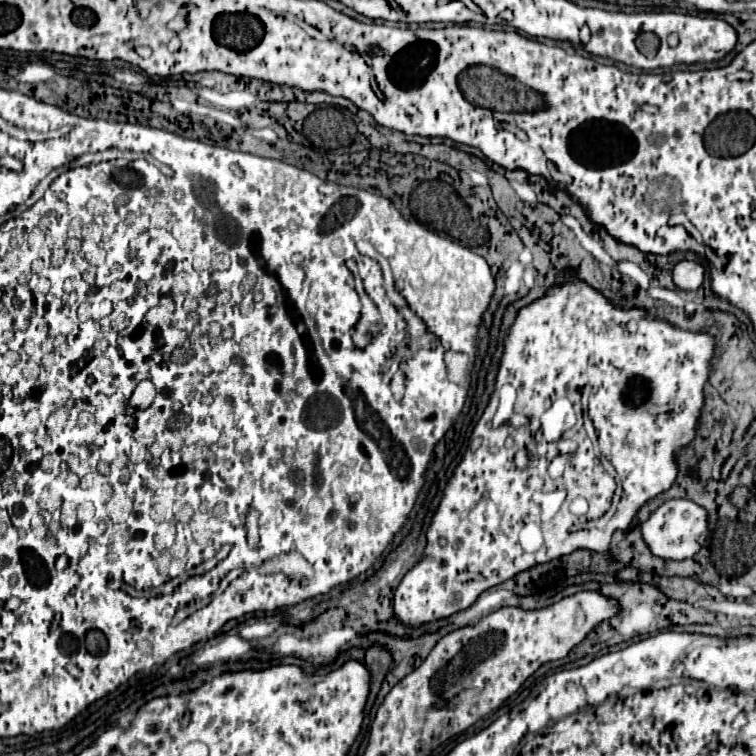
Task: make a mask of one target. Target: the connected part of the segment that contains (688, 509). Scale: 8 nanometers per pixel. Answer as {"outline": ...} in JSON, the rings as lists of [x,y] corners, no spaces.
{"outline":[[[679,498],[671,499],[654,511],[639,528],[645,544],[655,556],[685,560],[695,556],[703,546],[703,538],[707,536],[707,512],[691,500],[687,500],[687,504],[679,504]]]}

